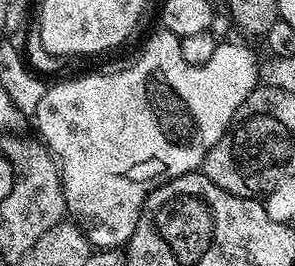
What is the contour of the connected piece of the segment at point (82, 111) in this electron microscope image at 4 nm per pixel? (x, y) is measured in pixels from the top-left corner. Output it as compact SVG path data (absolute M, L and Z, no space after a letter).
M159 28L157 32L147 39L142 54L127 69L122 69L119 73L102 73L99 77L74 77L71 81L58 81L55 85L53 83L47 84L44 99L40 99L40 107L36 107L36 111L32 115L32 121L38 124L37 136L42 144L54 154L54 159L58 162L67 210L79 217L74 216L80 222L81 228L95 250L116 249L125 246L132 231L136 231L140 211L150 192L159 189L165 181L171 181L185 173L195 172L208 155L208 151L212 151L214 144L226 134L226 129L232 123L232 119L238 108L244 103L244 99L248 99L250 92L259 88L260 85L258 63L254 59L253 51L246 46L218 43L215 51L212 52L212 57L207 62L202 65L193 65L184 59L180 39L176 34L169 33L164 28Z

